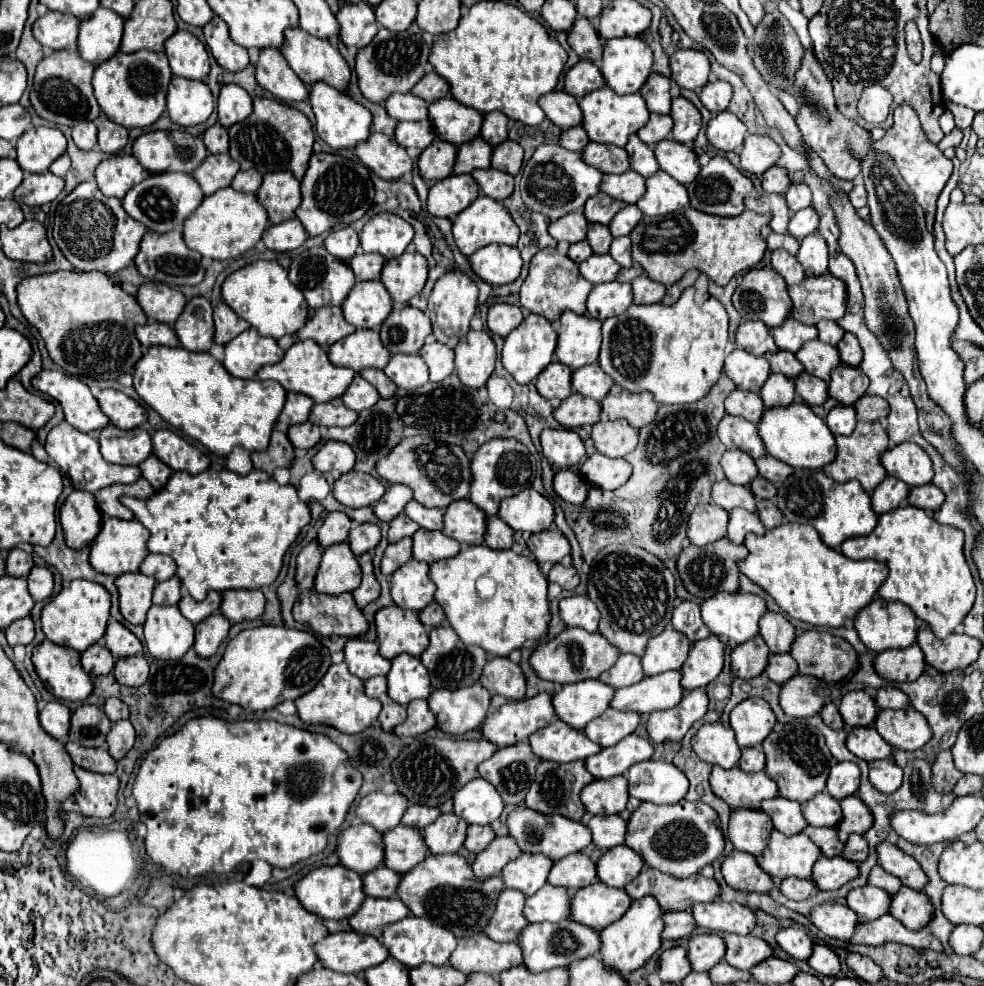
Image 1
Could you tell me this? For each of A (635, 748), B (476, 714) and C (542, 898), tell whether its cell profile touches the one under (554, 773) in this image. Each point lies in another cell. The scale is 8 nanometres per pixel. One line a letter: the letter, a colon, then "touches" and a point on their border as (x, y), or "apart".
A: touches (588, 770)
B: apart
C: apart

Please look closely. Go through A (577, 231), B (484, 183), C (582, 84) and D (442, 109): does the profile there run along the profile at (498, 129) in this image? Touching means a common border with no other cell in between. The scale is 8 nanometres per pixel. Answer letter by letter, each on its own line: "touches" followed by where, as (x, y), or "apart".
A: apart
B: apart
C: apart
D: touches (481, 125)

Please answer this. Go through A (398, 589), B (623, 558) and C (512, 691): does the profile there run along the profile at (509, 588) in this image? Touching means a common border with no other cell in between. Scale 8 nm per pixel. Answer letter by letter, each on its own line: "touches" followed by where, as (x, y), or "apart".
A: touches (433, 582)
B: apart
C: touches (498, 656)

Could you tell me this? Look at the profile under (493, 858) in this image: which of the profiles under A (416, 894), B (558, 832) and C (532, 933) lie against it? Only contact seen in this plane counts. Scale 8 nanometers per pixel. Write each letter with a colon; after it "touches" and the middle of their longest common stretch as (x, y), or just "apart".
A: touches (480, 878)
B: touches (516, 842)
C: apart

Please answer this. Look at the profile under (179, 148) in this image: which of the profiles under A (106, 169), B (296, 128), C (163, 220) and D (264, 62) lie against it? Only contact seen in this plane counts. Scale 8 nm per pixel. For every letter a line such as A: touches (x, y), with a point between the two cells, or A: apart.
A: touches (138, 161)
B: apart
C: touches (171, 171)
D: apart

